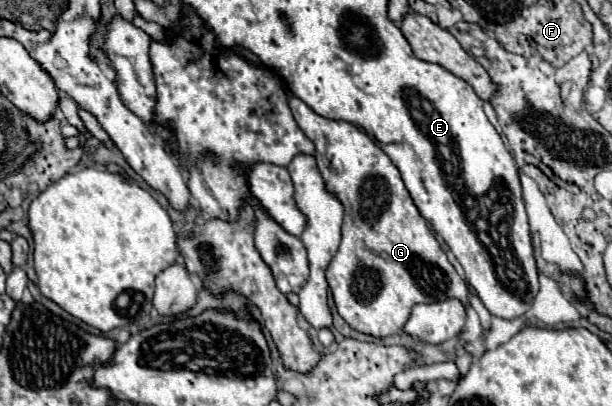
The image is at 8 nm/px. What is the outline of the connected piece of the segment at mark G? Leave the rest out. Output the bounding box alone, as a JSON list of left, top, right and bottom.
[288,94,468,338]

